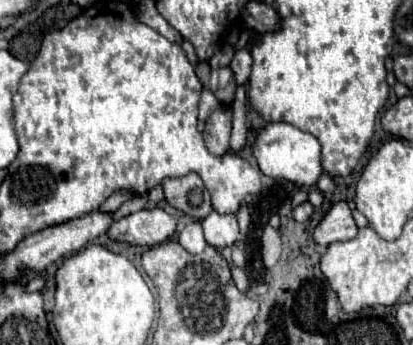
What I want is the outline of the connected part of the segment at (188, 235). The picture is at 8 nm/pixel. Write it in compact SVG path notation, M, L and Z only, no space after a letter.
M191 222L187 224L181 232L179 232L179 244L191 252L191 254L199 254L203 252L203 248L207 248L207 242L205 242L205 236L203 236L203 228L199 222Z

